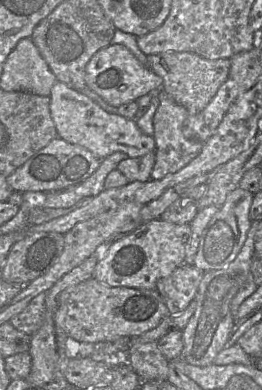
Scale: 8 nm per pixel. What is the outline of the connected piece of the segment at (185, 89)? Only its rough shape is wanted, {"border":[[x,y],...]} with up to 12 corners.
{"border":[[147,55],[162,88],[190,114],[226,82],[231,58]]}

